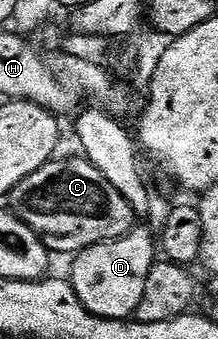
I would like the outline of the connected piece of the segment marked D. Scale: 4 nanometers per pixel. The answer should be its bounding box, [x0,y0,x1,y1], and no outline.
[68,229,156,319]

